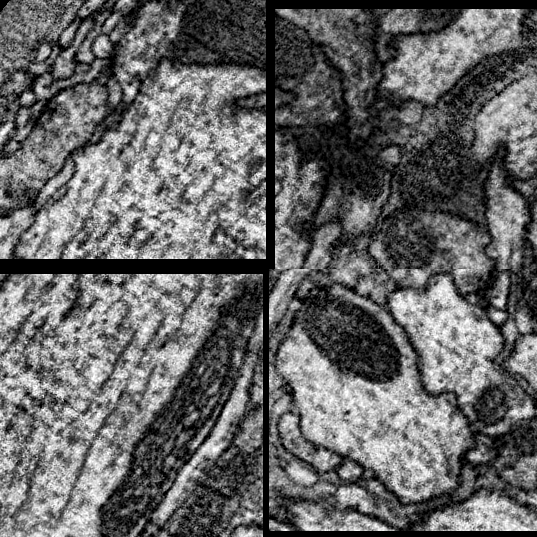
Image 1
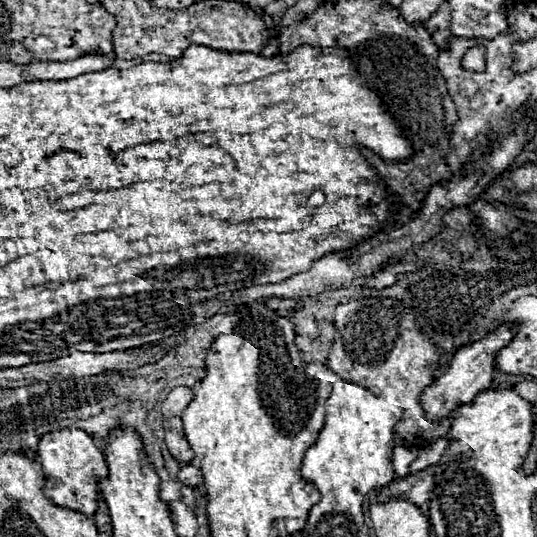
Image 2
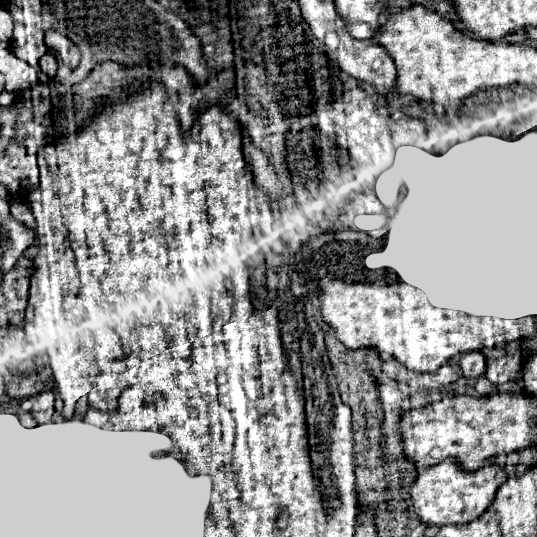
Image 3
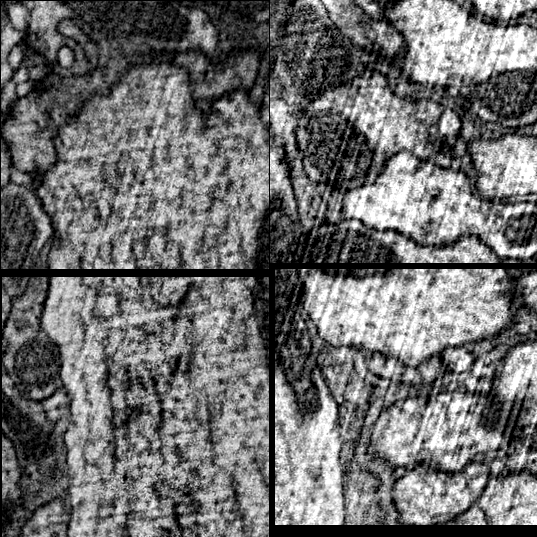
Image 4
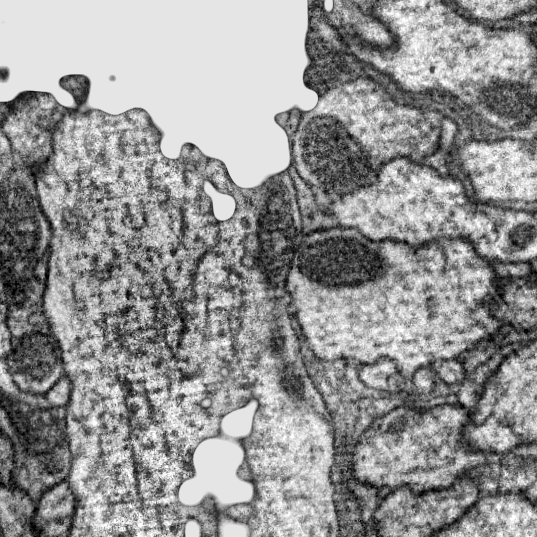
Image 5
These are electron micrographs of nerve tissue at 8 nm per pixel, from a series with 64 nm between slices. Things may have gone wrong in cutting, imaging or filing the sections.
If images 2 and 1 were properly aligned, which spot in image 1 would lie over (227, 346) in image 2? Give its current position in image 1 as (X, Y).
(281, 352)

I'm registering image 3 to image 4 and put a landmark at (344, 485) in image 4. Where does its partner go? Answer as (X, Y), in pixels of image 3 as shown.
(356, 488)

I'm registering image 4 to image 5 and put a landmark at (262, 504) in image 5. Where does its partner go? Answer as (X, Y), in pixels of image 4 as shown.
(264, 512)

